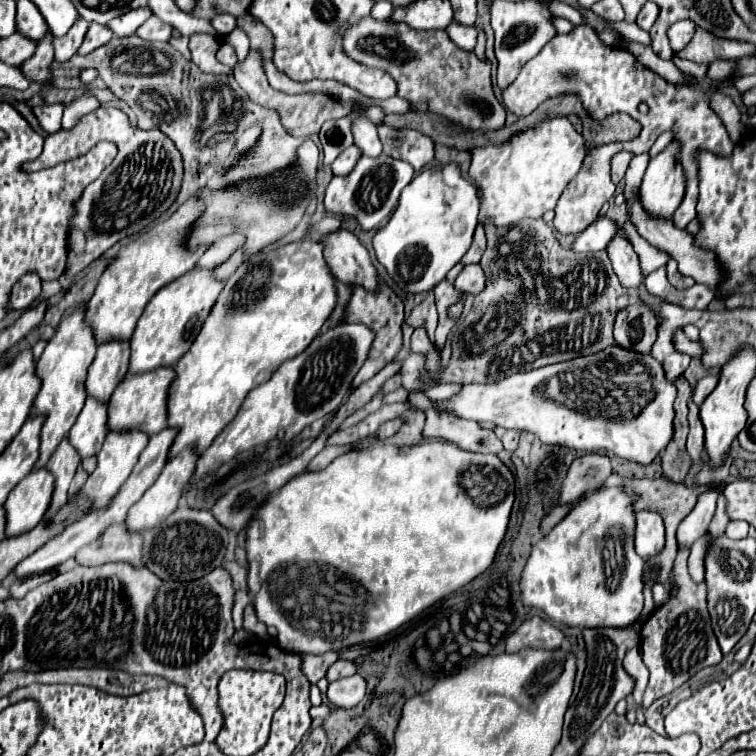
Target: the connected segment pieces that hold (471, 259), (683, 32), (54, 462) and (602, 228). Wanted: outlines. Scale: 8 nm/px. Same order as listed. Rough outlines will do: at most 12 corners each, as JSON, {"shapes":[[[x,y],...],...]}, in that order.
{"shapes":[[[479,223],[463,265],[479,263],[485,253],[485,229]],[[689,19],[671,25],[673,51],[685,49],[697,25]],[[65,439],[45,465],[55,491],[45,517],[69,501],[79,455]],[[599,217],[573,243],[573,251],[607,249],[619,225]]]}

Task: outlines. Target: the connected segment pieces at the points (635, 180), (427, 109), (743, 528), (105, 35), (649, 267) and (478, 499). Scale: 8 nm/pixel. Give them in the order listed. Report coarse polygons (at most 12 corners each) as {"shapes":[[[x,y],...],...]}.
{"shapes":[[[635,155],[625,173],[625,199],[633,201],[649,163]],[[365,17],[351,59],[473,131],[503,125],[491,63],[445,31]],[[729,521],[725,535],[729,539],[747,537],[745,521]],[[89,25],[79,55],[105,45],[113,37],[105,25]],[[633,221],[623,229],[635,247],[645,275],[667,263],[667,253],[651,247],[633,229]],[[373,445],[247,529],[289,653],[375,641],[479,577],[497,455]]]}

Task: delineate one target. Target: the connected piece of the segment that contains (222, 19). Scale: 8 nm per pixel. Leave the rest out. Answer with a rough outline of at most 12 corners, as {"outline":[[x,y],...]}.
{"outline":[[217,15],[211,21],[219,33],[227,35],[237,27],[233,15]]}

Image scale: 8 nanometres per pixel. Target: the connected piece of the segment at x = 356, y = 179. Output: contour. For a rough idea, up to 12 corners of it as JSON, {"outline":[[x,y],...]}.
{"outline":[[361,157],[333,177],[325,209],[377,229],[413,179],[409,163]]}

